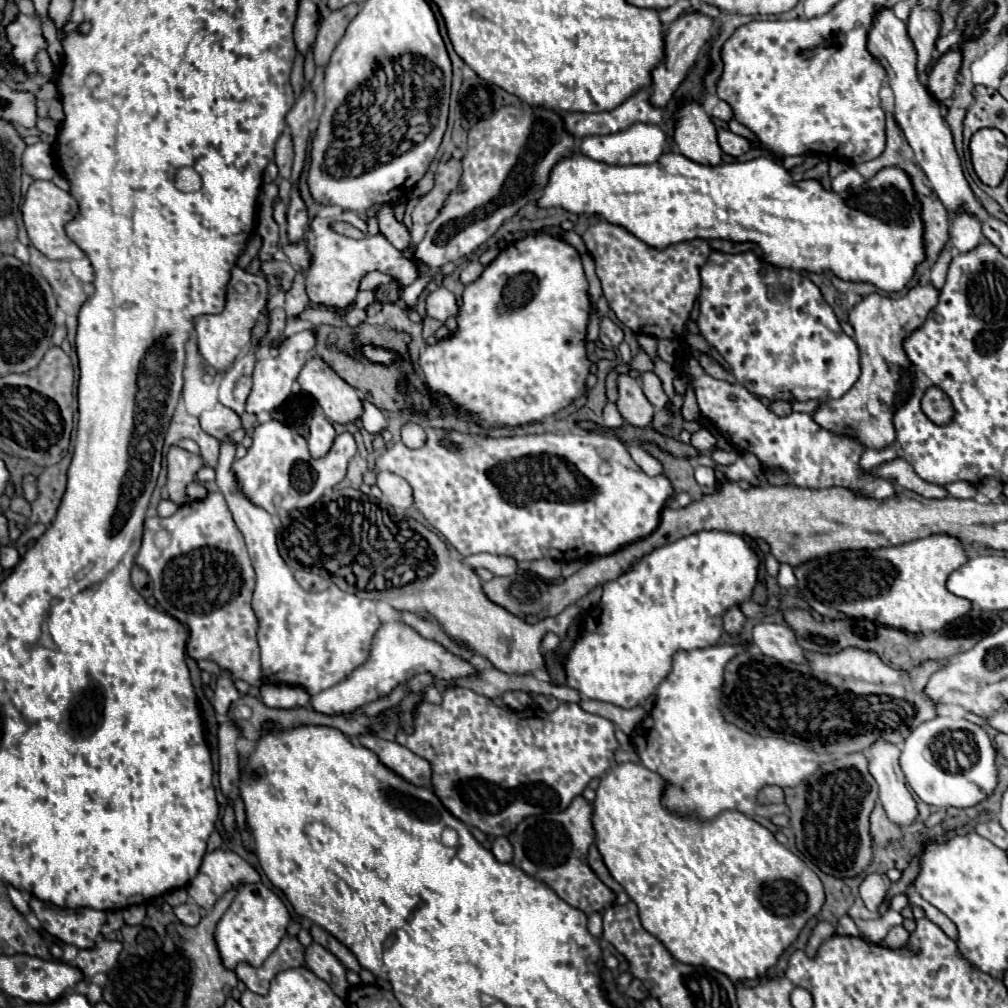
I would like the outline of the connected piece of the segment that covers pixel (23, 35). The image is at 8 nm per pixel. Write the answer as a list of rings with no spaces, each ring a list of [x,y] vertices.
[[[18,15],[18,19],[6,27],[6,33],[8,33],[10,43],[14,45],[12,57],[18,63],[22,63],[30,75],[34,75],[36,73],[34,55],[38,53],[38,49],[46,47],[38,17]]]

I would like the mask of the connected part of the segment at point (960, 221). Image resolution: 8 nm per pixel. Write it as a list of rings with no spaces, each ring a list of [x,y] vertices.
[[[960,211],[954,221],[950,223],[950,243],[960,251],[960,253],[968,253],[972,249],[978,247],[982,239],[982,231],[980,231],[980,221],[964,211]]]

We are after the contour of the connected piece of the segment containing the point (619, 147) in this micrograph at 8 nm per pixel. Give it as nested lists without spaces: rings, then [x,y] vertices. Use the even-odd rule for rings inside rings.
[[[634,123],[628,129],[612,133],[612,135],[584,137],[580,141],[580,151],[590,159],[608,163],[608,165],[638,165],[638,163],[654,163],[664,151],[664,141],[666,141],[666,135],[658,125]]]

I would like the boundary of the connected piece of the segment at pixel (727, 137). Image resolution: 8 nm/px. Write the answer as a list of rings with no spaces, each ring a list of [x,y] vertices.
[[[718,129],[718,145],[724,153],[728,153],[732,157],[740,157],[742,153],[746,153],[750,149],[750,143],[744,137],[734,135],[728,129]]]

